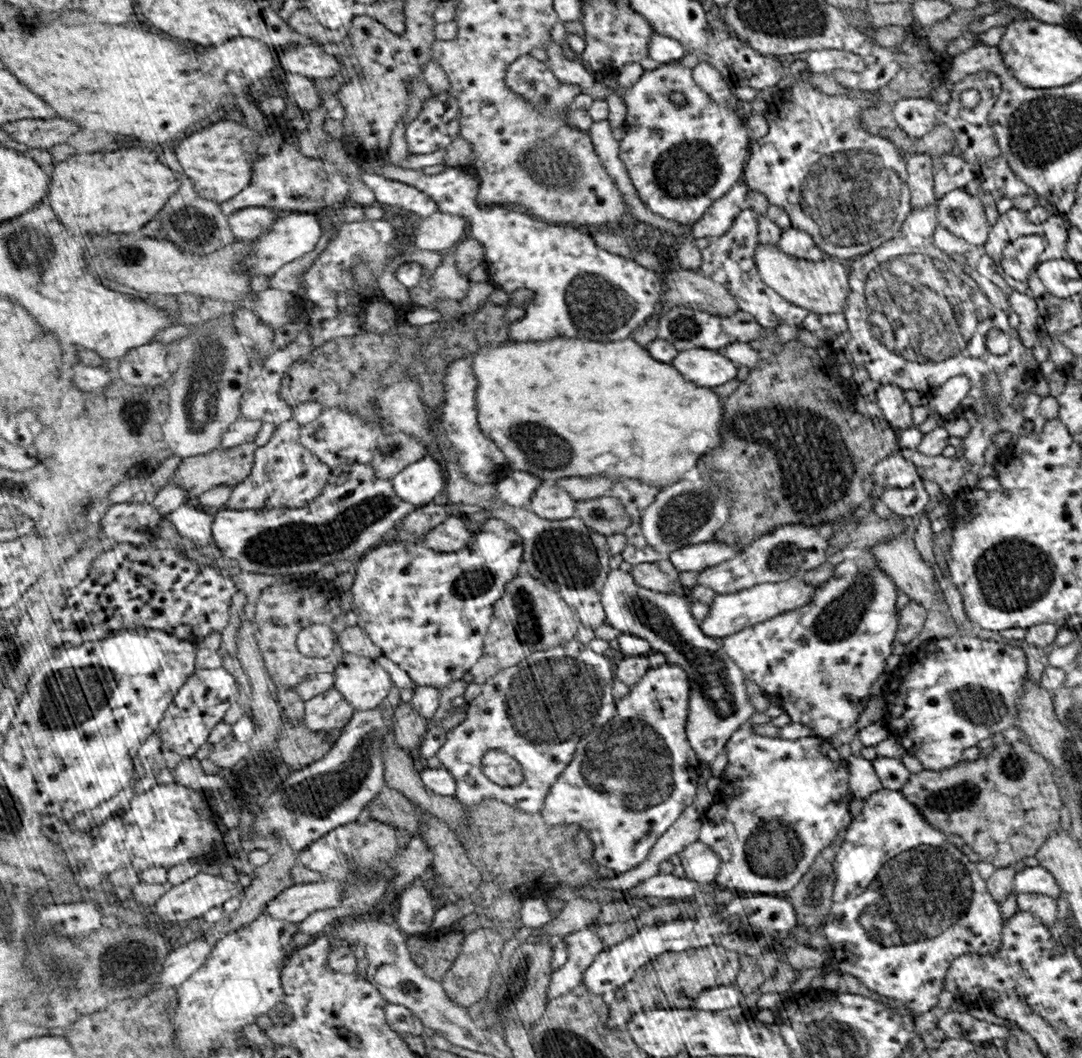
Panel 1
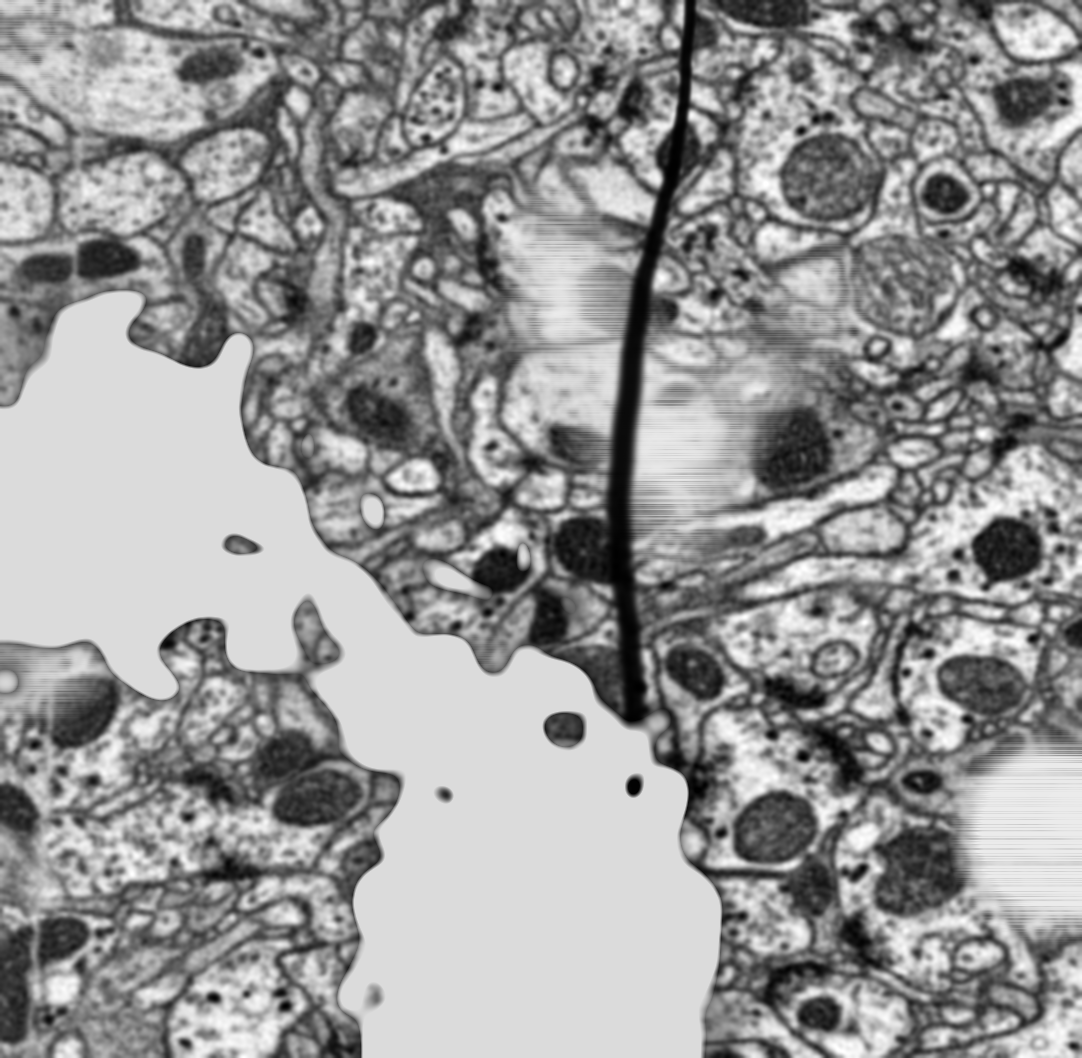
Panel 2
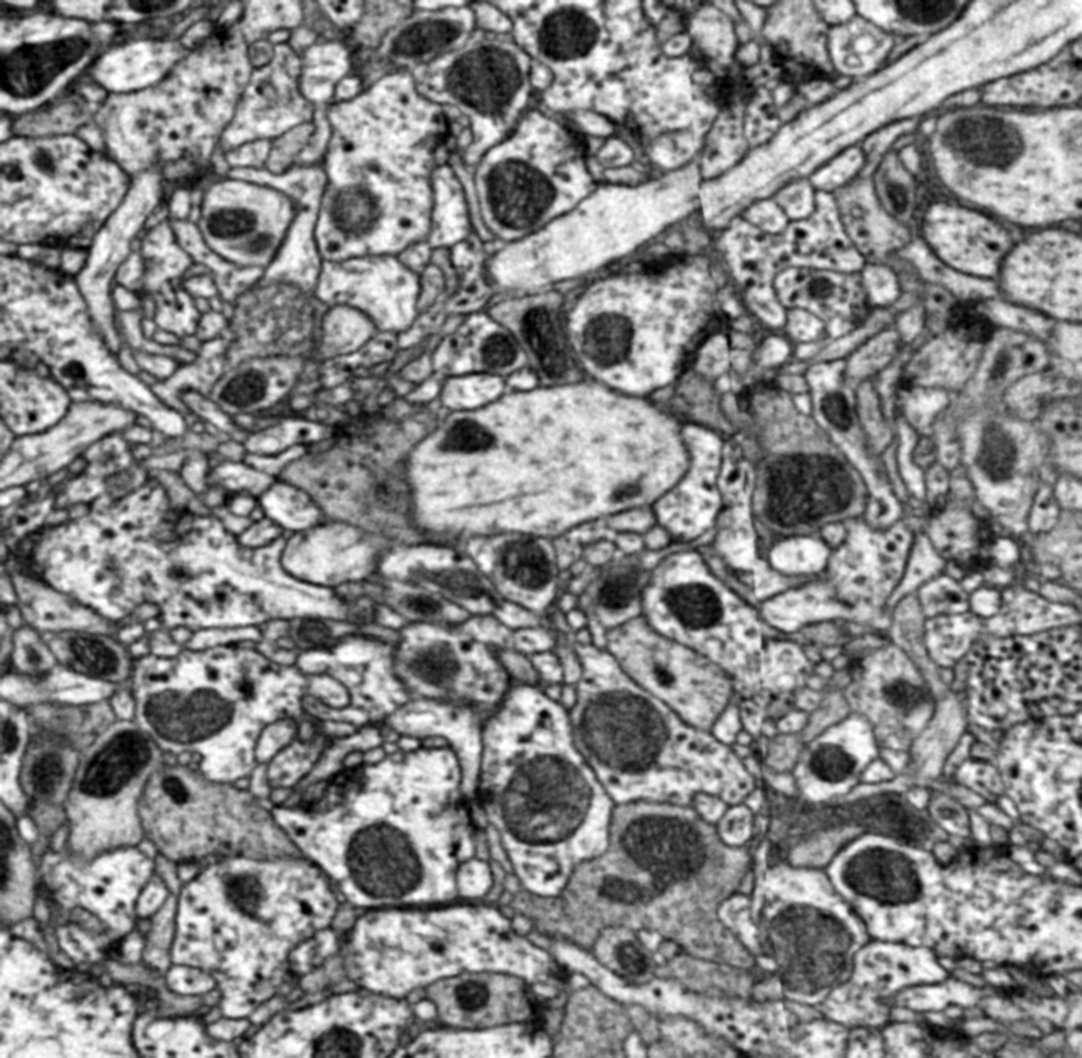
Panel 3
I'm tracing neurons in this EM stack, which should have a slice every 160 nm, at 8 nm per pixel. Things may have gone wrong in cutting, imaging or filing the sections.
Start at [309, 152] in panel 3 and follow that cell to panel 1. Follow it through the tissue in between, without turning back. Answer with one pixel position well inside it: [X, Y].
[918, 166]

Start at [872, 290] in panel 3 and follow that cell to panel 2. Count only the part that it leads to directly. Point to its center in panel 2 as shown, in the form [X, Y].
[309, 224]

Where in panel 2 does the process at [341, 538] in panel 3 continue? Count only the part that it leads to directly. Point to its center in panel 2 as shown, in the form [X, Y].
[873, 530]

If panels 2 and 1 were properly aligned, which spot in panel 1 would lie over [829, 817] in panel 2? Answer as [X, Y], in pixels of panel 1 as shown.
[829, 837]

